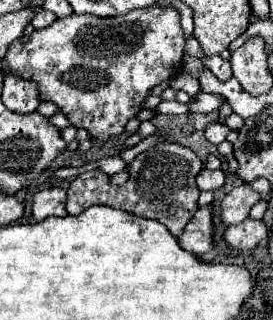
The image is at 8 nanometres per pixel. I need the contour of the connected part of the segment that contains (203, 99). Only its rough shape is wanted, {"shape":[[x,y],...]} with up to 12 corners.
{"shape":[[199,92],[191,112],[213,112],[225,104],[223,96]]}

